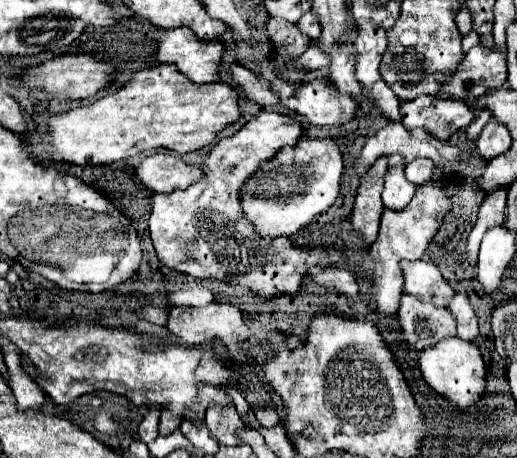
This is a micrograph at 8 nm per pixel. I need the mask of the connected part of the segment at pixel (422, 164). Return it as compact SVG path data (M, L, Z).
M416 158L412 162L406 164L406 178L410 182L414 182L416 186L428 182L432 178L432 170L434 170L434 162L428 158Z

